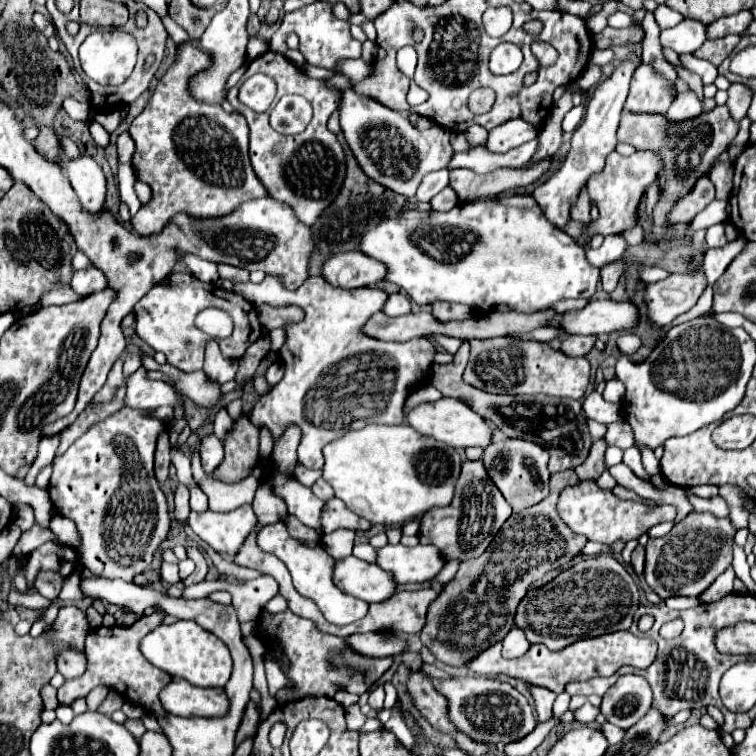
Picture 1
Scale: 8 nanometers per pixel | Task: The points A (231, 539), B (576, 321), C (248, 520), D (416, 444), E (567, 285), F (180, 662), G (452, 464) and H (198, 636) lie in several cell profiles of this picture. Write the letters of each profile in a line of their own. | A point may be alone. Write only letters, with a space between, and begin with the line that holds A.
A C
B
D G
E
F H

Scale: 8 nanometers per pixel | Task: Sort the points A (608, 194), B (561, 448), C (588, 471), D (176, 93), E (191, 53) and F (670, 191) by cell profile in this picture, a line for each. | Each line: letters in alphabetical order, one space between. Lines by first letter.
A
B
C
D E
F

